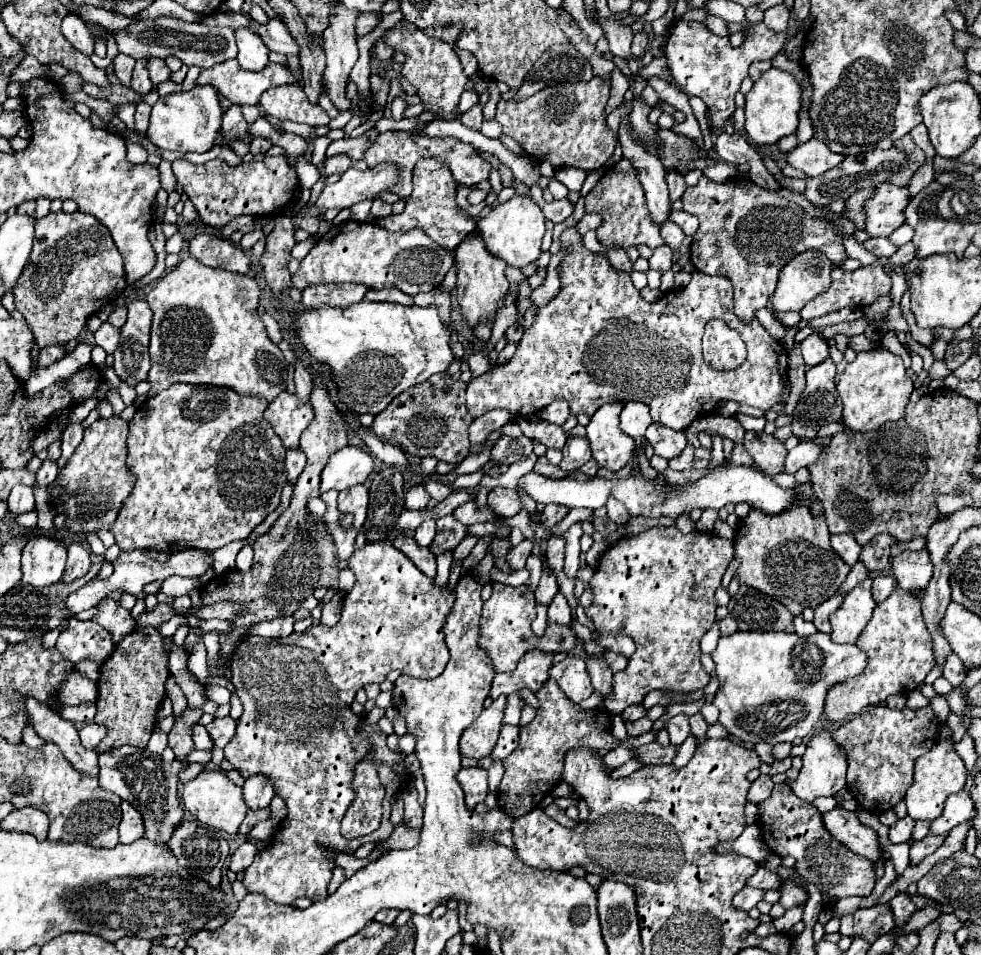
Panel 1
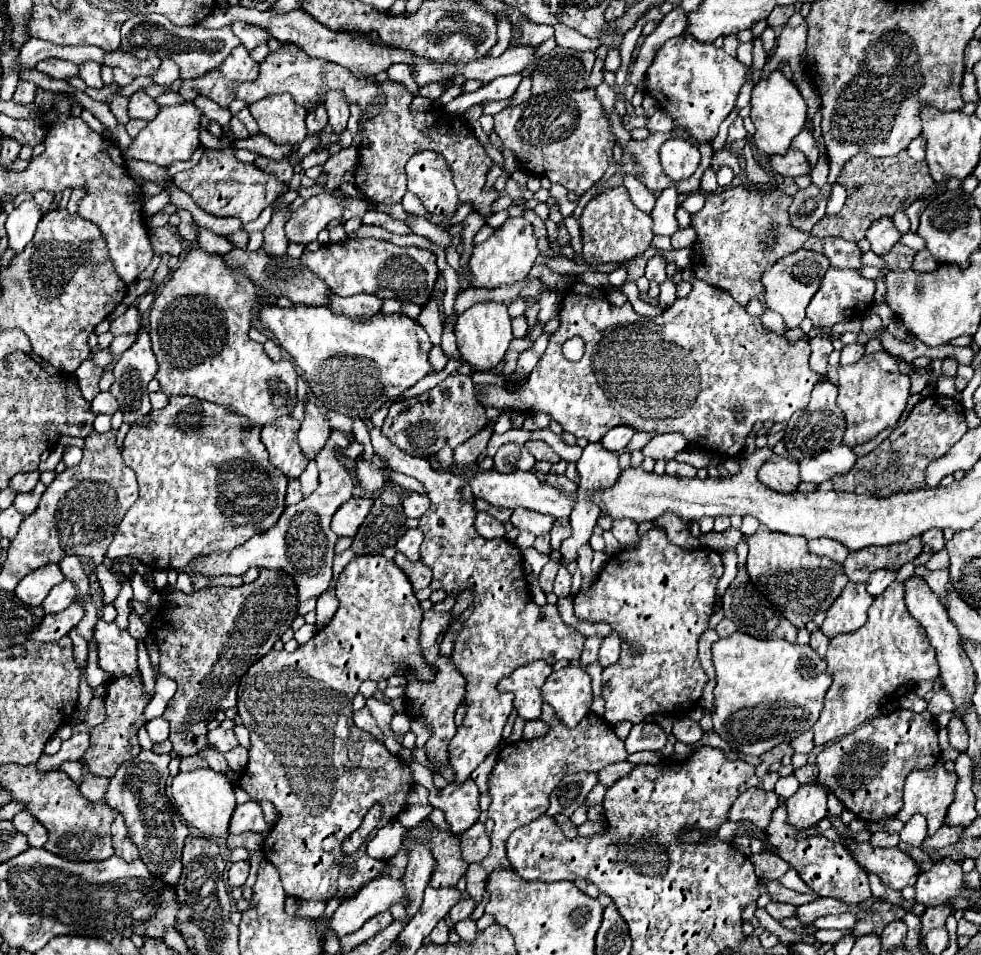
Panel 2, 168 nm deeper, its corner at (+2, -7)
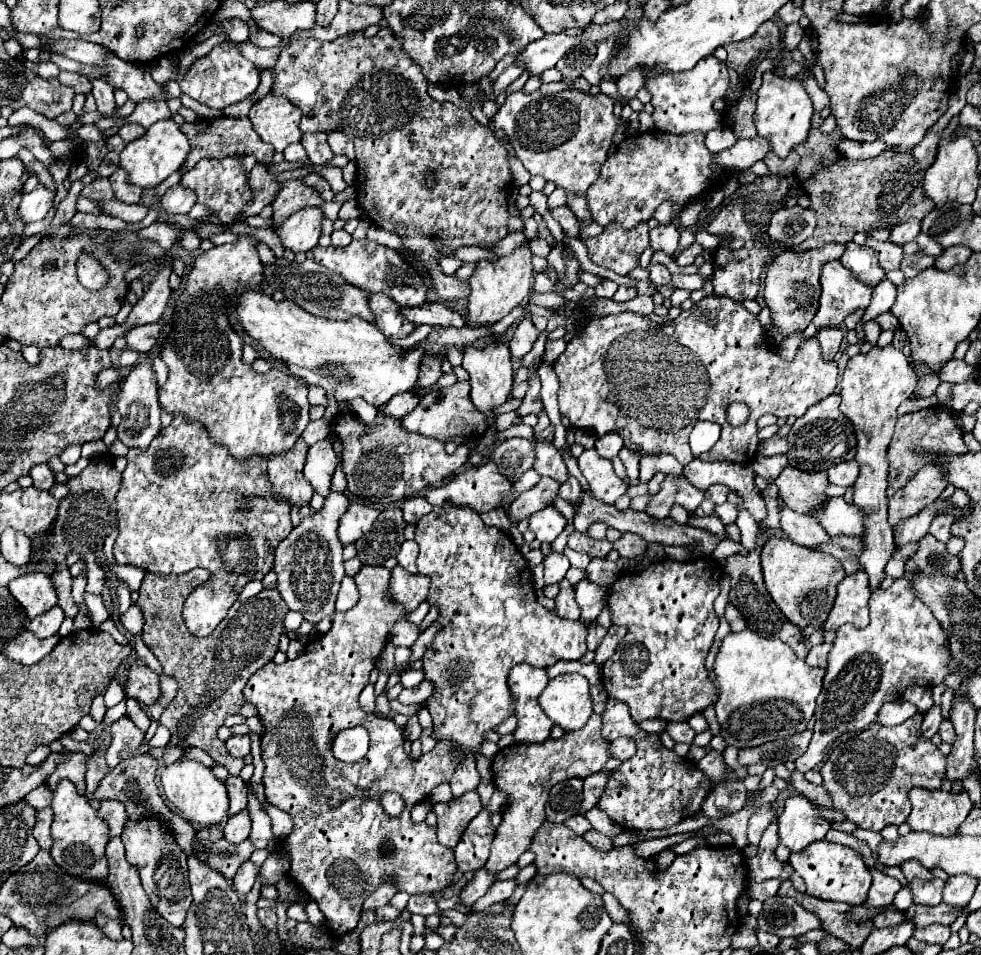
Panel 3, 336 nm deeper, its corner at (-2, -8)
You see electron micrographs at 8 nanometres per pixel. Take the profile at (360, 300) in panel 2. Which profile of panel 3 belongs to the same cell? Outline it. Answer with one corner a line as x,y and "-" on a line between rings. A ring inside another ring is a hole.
370,295
370,309
376,317
376,327
388,337
408,337
416,325
408,323
402,315
402,307
392,303
386,295

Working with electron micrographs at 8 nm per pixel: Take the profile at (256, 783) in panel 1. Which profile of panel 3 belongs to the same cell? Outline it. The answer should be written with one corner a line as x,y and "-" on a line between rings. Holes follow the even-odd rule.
242,811
240,815
230,817
224,827
224,839
228,839
230,843
240,843
240,841
248,839
250,825
252,825
252,821
250,821
248,811

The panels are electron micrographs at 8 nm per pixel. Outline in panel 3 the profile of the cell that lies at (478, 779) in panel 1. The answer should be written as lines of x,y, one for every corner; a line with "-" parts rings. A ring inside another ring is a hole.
468,791
464,797
448,803
434,805
438,817
438,843
444,847
456,847
468,823
482,811
482,803
476,791

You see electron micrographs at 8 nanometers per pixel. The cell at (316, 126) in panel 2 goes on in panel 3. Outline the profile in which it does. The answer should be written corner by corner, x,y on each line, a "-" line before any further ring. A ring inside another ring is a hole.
306,133
306,135
302,135
300,143
304,145
306,155
308,155
310,163
314,163
314,165
326,165
334,157
334,153
328,147
326,133

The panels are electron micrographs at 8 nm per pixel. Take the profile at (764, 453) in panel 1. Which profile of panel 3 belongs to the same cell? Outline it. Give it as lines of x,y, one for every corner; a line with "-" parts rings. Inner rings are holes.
786,467
774,483
778,485
780,499
796,513
808,515
812,507
820,507
820,499
828,499
826,487
830,483
826,471
806,473

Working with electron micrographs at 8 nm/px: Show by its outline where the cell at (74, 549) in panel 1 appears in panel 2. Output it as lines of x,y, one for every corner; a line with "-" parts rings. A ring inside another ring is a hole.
64,578
60,584
56,584
50,590
42,608
44,608
46,614
54,614
54,612
64,610
68,604
72,604
74,598
76,598
76,584
70,578

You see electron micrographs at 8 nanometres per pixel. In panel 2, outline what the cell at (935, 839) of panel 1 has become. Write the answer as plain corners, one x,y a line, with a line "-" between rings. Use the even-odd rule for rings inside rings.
942,826
934,836
926,836
924,838
922,848
944,848
944,846
952,846
952,842
958,840
958,834
962,834
962,828

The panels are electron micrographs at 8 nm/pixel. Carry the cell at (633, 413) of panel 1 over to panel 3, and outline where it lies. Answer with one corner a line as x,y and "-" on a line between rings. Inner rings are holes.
612,431
612,433
606,433
606,435
602,435
602,437
596,439
594,449
598,451
600,457
612,459
612,457
616,457
618,451
622,449
622,439
620,439
620,435
614,433
614,431

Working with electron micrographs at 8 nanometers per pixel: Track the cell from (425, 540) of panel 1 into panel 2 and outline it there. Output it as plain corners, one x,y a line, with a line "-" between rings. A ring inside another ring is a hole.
408,528
406,534
396,542
396,548
398,548
398,552
406,554
412,562
416,562
416,560
420,560
422,540
424,540
424,536
422,536
422,530
420,528
416,528
416,530

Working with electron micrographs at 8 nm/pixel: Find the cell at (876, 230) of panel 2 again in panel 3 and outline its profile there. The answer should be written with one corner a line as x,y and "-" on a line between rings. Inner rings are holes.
866,237
866,247
870,247
870,249
876,251
880,267
884,271
892,271
892,269
900,267
900,261
902,261
902,247
900,245
894,245
890,241
880,243
880,241
872,239
872,237

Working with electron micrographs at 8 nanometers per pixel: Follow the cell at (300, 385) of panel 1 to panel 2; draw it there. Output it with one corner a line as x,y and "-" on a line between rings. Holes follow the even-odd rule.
306,398
306,402
304,402
304,420
302,420
302,428
298,432
300,448
312,460
324,448
328,436
330,436
328,420
318,410
318,406
310,398

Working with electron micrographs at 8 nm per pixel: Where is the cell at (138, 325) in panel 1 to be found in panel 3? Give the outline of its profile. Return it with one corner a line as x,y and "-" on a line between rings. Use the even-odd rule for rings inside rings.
142,359
140,365
130,371
126,377
122,391
118,395
118,411
122,415
122,423
118,427
118,439
128,447
128,449
148,449
150,441
160,433
160,405
158,405
158,385
156,385
156,375
152,371
150,359

